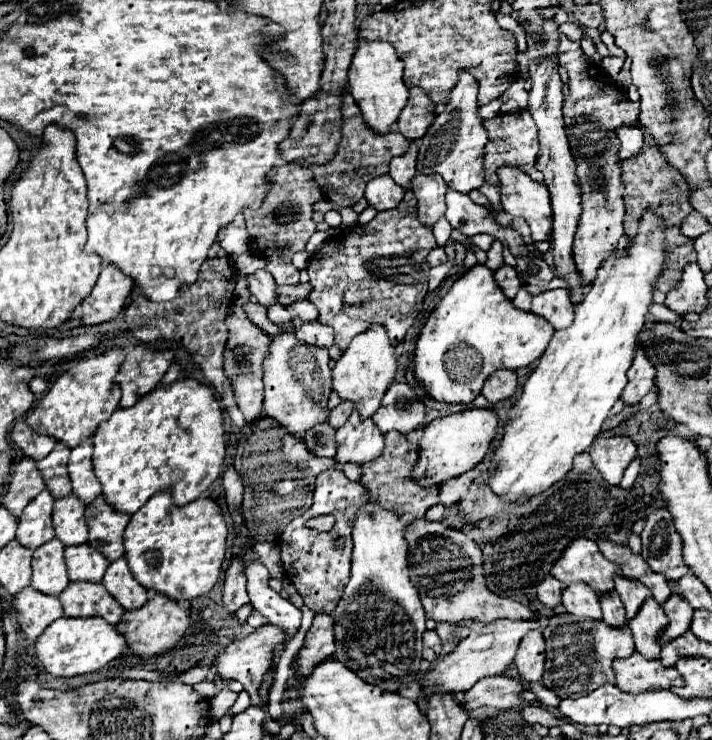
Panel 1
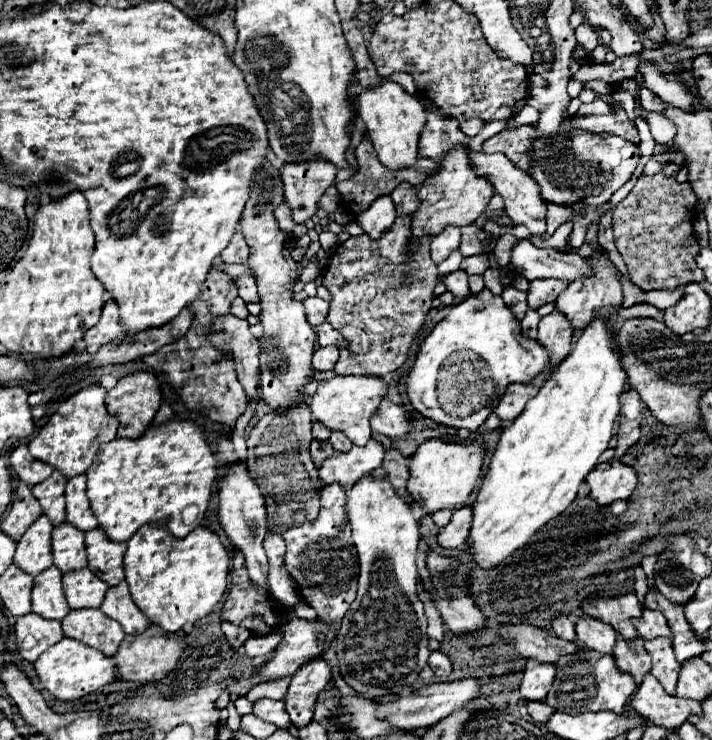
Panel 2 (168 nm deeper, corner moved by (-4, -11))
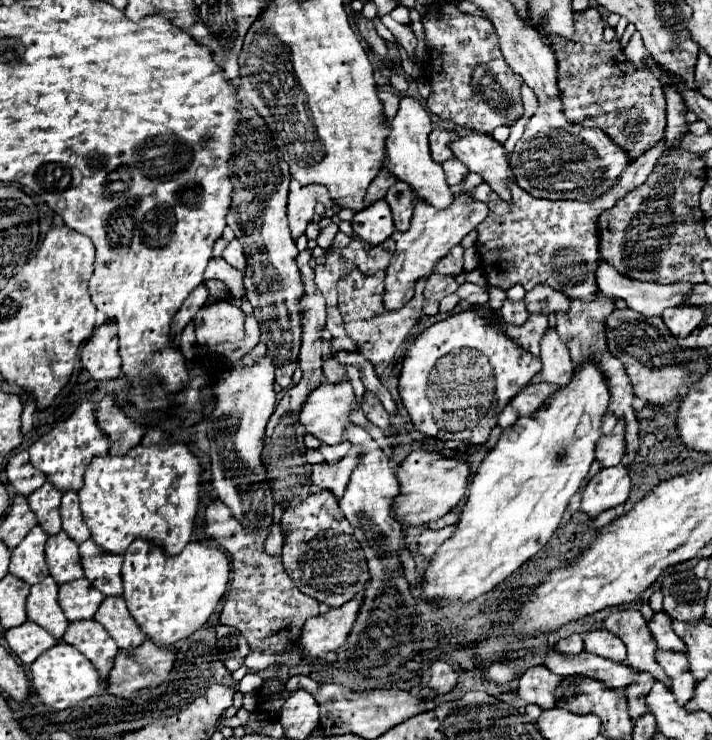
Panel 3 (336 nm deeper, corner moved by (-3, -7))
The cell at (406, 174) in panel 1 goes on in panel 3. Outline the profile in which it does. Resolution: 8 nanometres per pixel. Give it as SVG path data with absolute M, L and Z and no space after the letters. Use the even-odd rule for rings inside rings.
M402 181L394 183L384 197L392 209L396 231L406 231L410 227L410 219L412 219L412 211L414 211L414 199L412 197L414 197L412 189Z

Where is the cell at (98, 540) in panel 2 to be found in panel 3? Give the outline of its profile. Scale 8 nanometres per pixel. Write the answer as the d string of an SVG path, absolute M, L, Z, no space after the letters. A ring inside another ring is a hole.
M92 539L80 545L80 563L84 577L106 597L122 595L122 557L106 555Z

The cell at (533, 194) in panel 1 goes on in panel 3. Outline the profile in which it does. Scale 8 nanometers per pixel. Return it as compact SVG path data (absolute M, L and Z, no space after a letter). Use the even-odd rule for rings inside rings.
M472 131L452 141L450 149L470 171L482 175L502 199L510 201L510 191L506 189L506 183L510 181L510 165L504 147L492 135Z

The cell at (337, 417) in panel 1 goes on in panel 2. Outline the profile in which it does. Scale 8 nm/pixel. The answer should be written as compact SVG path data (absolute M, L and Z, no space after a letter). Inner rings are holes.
M333 431L331 437L329 437L329 441L331 441L331 445L333 445L337 451L349 451L351 445L353 445L353 443L347 439L347 435L341 433L341 431Z

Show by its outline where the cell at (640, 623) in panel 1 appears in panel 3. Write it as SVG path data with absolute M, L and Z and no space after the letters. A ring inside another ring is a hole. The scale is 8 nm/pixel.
M658 651L658 663L662 665L662 669L668 675L670 681L670 691L674 693L678 705L686 705L692 697L694 697L694 689L696 689L696 679L690 673L690 665L686 655L682 653L672 653L672 651Z

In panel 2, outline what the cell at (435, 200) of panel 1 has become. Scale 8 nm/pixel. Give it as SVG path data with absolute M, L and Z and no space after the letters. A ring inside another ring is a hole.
M447 225L441 233L437 233L435 237L431 237L431 259L435 263L443 261L453 249L459 247L459 239L461 239L461 231L455 225Z

